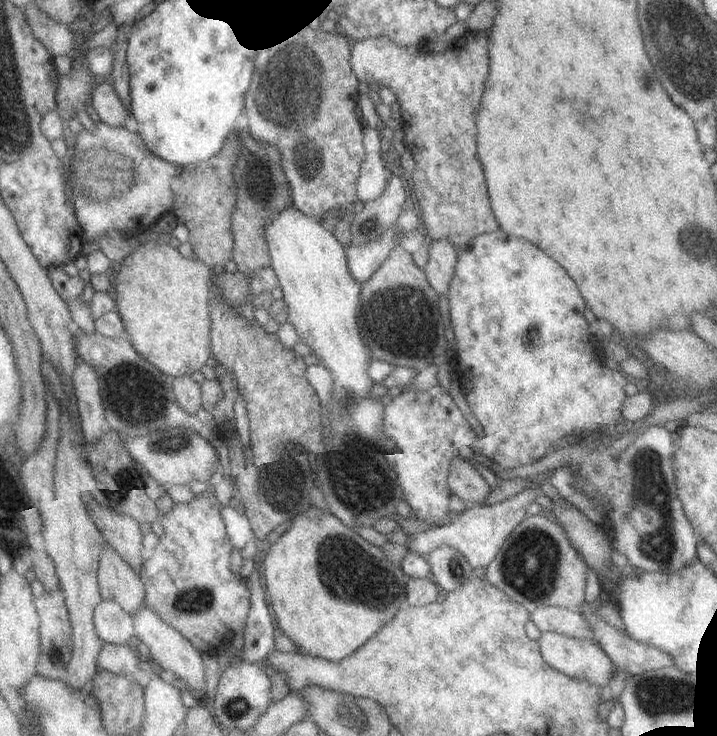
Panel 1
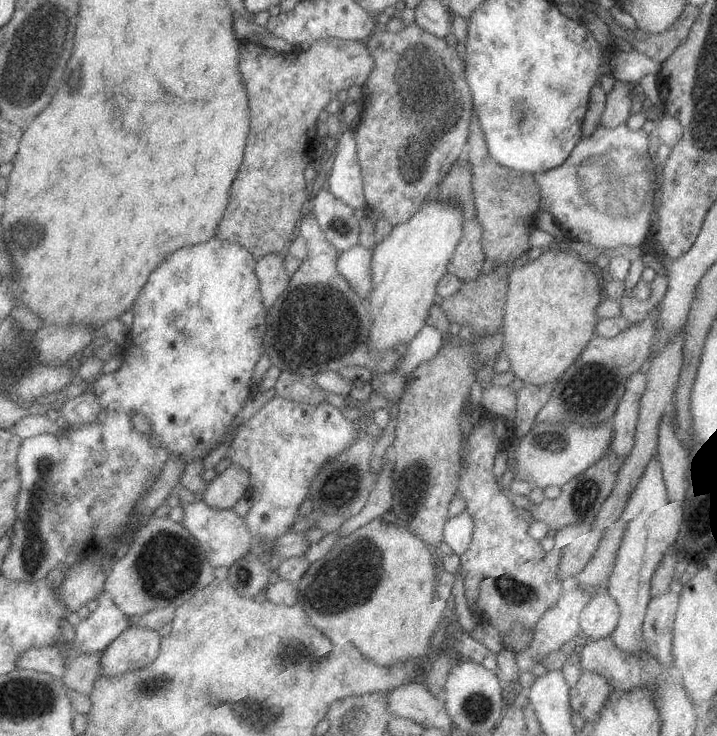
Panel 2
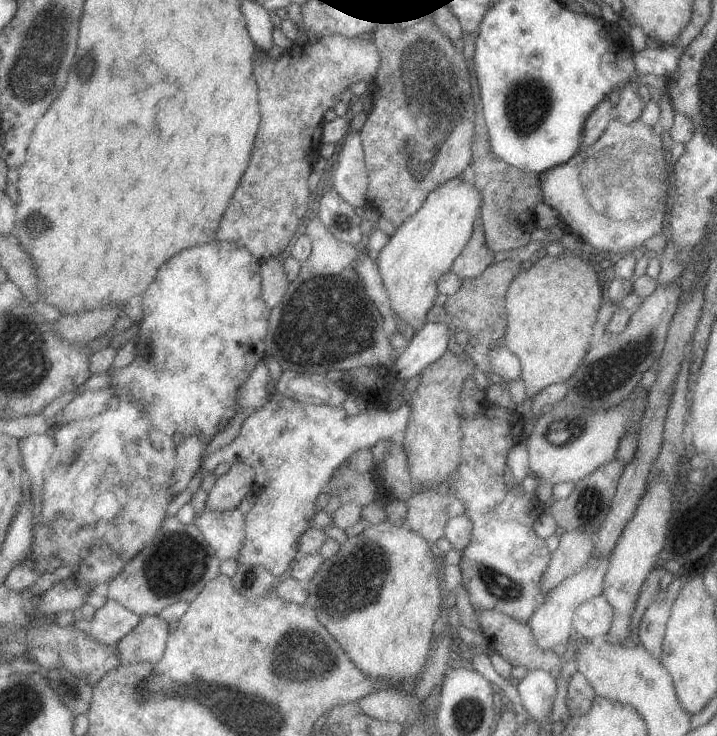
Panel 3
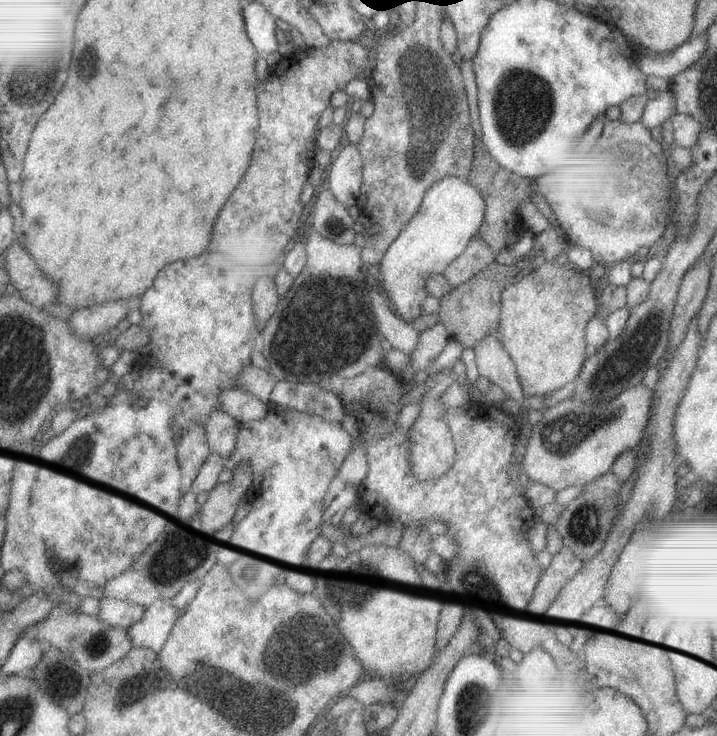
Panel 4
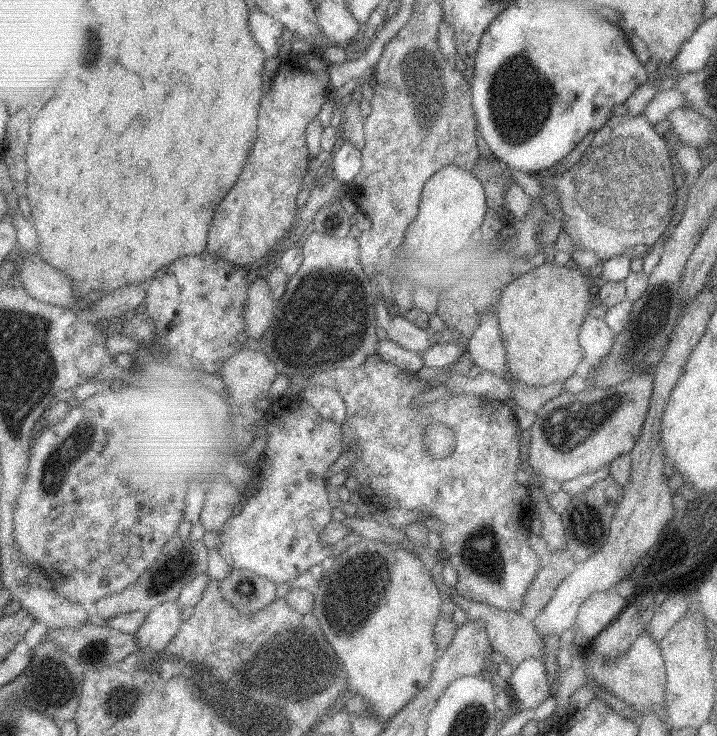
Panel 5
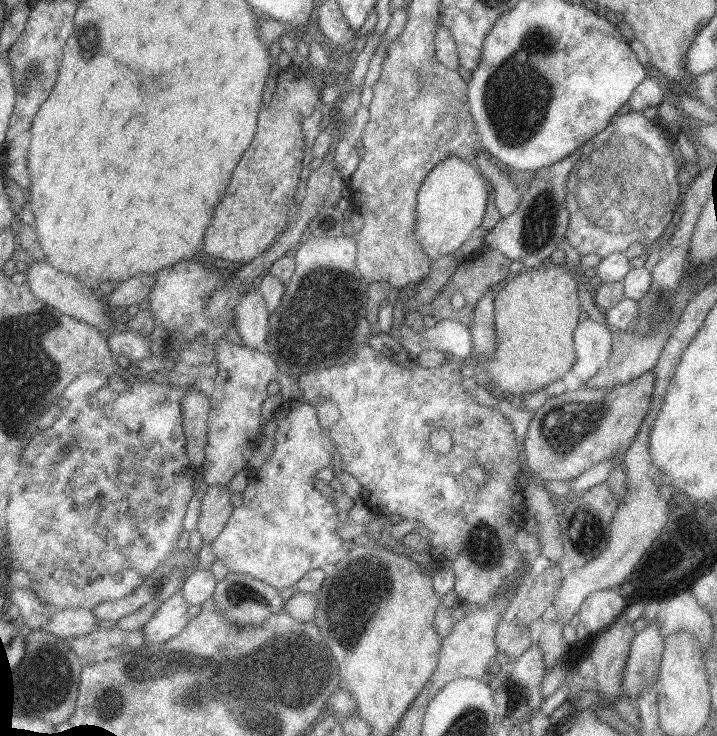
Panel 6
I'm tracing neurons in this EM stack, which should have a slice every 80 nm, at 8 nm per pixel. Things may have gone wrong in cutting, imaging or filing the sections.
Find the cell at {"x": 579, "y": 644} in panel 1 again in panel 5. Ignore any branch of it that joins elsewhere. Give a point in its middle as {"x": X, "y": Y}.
{"x": 166, "y": 622}

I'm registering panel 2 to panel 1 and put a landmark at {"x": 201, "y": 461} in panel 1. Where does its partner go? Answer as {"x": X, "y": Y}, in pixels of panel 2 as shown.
{"x": 517, "y": 466}

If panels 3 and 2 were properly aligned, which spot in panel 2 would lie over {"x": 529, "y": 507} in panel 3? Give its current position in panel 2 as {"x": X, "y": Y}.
{"x": 522, "y": 510}

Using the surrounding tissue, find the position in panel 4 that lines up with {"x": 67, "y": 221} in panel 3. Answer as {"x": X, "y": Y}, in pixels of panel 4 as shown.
{"x": 66, "y": 226}

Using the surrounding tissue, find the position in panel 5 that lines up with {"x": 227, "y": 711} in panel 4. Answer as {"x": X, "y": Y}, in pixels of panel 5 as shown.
{"x": 225, "y": 719}

